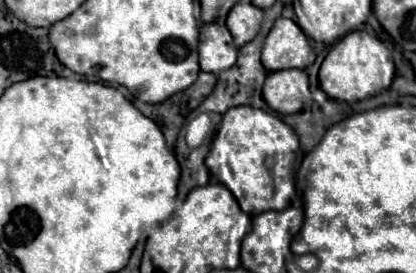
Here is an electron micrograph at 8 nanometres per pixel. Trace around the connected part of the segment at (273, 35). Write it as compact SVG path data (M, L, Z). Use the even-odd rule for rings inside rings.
M279 17L269 31L263 51L261 63L267 71L281 69L305 69L316 59L314 50L309 45L309 39L301 31L301 27L285 17Z

